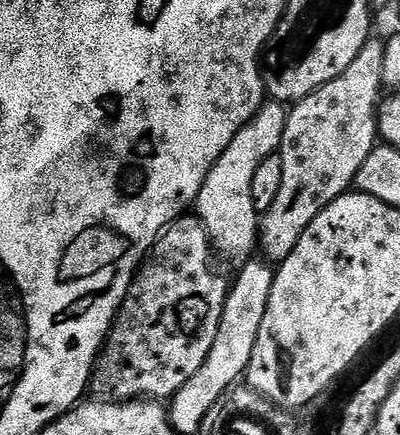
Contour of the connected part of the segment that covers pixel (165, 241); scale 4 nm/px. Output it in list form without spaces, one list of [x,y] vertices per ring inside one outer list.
[[[183,215],[163,231],[135,273],[134,282],[110,327],[110,335],[94,362],[92,389],[101,400],[169,399],[204,367],[204,359],[208,359],[208,351],[212,351],[212,343],[216,343],[216,331],[220,331],[228,292],[228,281],[214,270],[214,261],[210,237],[197,216]]]

